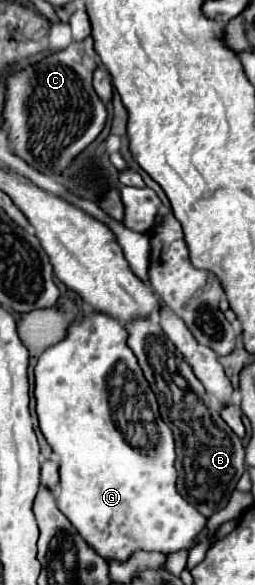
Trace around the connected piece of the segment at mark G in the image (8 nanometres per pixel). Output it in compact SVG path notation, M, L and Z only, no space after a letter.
M93 311L85 317L77 317L73 319L73 323L67 329L67 335L63 341L47 347L47 351L43 351L43 355L39 357L37 365L35 365L35 399L37 399L37 417L39 417L39 429L45 435L49 447L53 449L53 453L59 457L59 495L57 495L57 507L69 517L69 521L79 527L79 533L83 535L83 539L87 539L87 543L91 543L91 547L95 547L95 551L103 557L103 559L127 559L131 555L131 551L135 549L147 549L147 551L161 551L161 553L173 553L185 547L193 547L193 537L205 527L207 519L195 511L195 507L191 507L175 489L175 481L177 481L177 471L175 471L175 443L173 443L173 435L169 431L169 427L163 423L163 419L159 417L159 409L157 409L157 399L147 383L147 379L143 377L143 371L137 363L137 357L133 355L133 351L127 345L127 329L123 323L119 323L117 319L103 315L99 311Z

